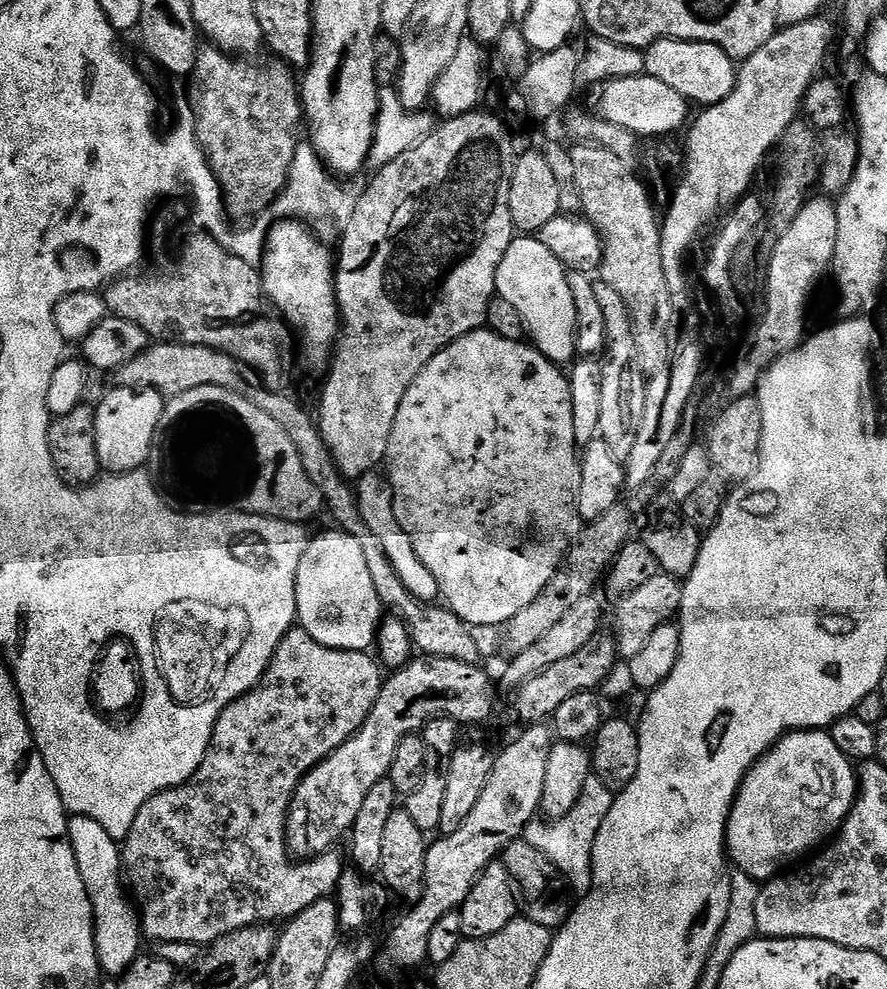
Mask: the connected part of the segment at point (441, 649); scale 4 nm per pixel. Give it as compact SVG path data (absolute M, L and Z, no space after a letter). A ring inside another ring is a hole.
M152 342L143 348L130 362L126 362L114 373L115 383L121 388L155 388L161 396L177 396L186 394L186 390L194 390L197 386L222 386L224 390L234 390L242 394L258 410L270 414L286 434L290 434L290 442L298 450L298 458L302 458L302 466L306 475L314 482L314 486L323 496L327 511L332 511L332 516L337 520L339 531L350 534L350 538L358 538L362 546L362 554L366 558L366 567L370 569L370 579L374 581L374 590L378 590L378 598L385 609L388 608L395 619L403 622L408 627L408 633L412 639L412 647L417 653L425 657L441 656L458 662L479 665L480 648L472 637L473 629L464 621L458 619L447 606L439 606L435 603L414 598L402 586L402 578L394 574L394 566L386 558L380 543L370 534L366 522L362 522L362 514L356 506L357 493L347 479L340 475L336 463L332 461L328 447L326 446L317 421L299 404L291 400L288 394L280 390L273 390L259 383L257 373L251 368L235 360L230 354L222 354L213 348L206 346L190 346L189 344L169 344L167 342ZM260 387L260 388L259 388Z

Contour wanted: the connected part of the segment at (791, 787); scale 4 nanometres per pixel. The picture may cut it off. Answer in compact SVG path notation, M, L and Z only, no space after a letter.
M827 731L789 732L781 736L749 768L740 789L736 791L736 799L732 801L732 809L728 812L728 827L724 830L727 859L731 863L733 860L739 871L757 882L767 882L781 875L782 870L791 865L788 864L791 860L799 861L803 852L811 853L819 849L839 829L848 816L855 793L853 765L834 744Z

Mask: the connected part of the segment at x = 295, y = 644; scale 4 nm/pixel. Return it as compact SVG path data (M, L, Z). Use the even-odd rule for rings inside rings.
M293 627L291 632L280 639L280 645L276 648L259 684L250 689L246 695L229 702L222 710L212 731L210 746L206 750L204 761L200 763L196 773L186 784L156 793L142 806L142 810L138 810L134 818L134 826L130 826L130 834L122 841L120 862L127 891L138 909L140 927L147 939L149 936L152 942L161 944L186 942L207 946L234 930L242 930L255 924L271 925L276 922L272 920L283 921L285 918L297 916L314 902L331 897L337 891L337 884L342 873L340 860L335 856L337 853L329 850L321 856L313 856L310 860L293 862L288 854L288 846L284 843L284 822L288 819L288 803L292 801L292 794L300 785L300 779L314 766L318 766L318 762L322 762L330 753L338 750L338 746L342 746L342 742L349 740L366 722L382 687L381 665L373 657L372 661L370 657L368 652L347 652L327 648L314 642L314 638L310 638L310 634L306 634L303 628Z

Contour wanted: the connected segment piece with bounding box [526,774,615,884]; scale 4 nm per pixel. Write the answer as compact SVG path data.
M590 774L583 784L579 800L562 819L551 822L533 822L526 829L526 838L539 852L559 869L569 883L587 883L591 877L591 859L594 838L615 800L613 791Z

